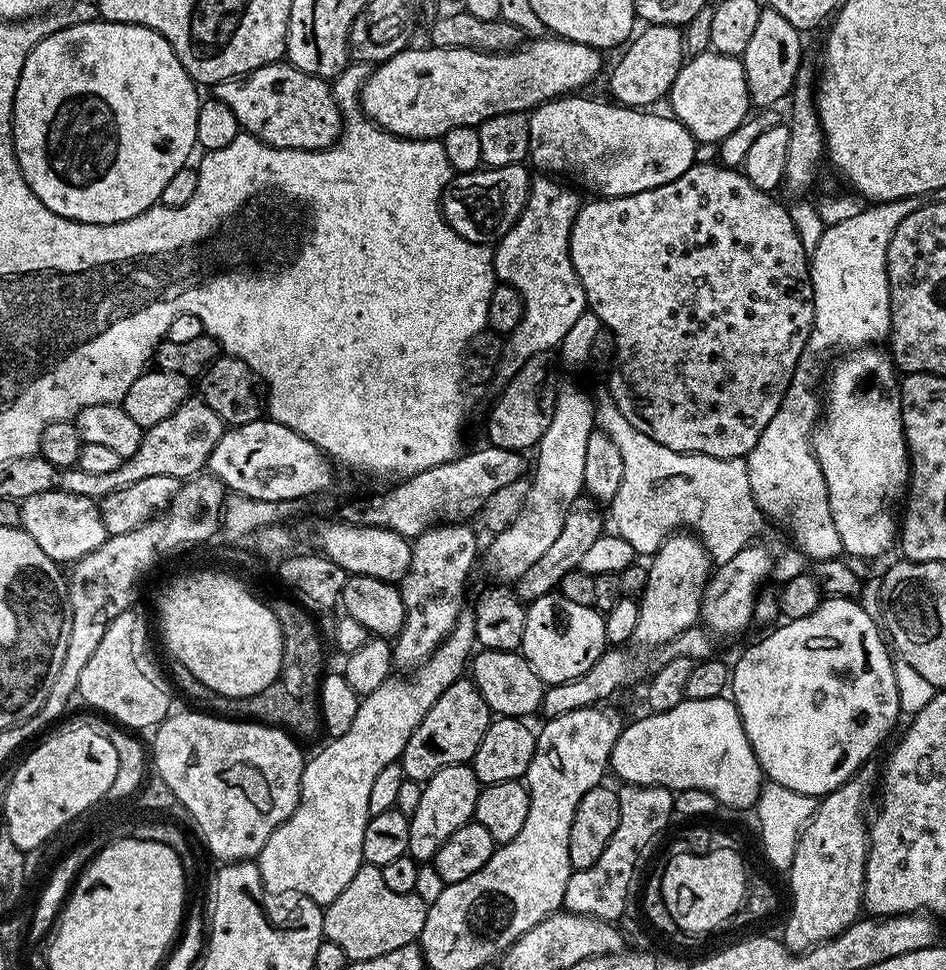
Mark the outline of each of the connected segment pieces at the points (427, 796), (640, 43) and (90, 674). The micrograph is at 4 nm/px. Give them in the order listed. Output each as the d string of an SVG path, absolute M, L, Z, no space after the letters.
M471 763L446 766L430 777L422 787L422 802L418 802L418 810L414 810L408 822L410 838L407 855L417 862L435 858L446 838L450 838L454 830L458 830L475 817L481 787L480 779L476 777Z
M650 24L641 27L619 53L620 61L613 66L612 73L608 76L611 99L619 105L643 110L651 109L651 104L658 103L663 96L665 99L671 93L674 78L678 78L680 67L686 59L684 35L675 24Z
M136 610L118 614L118 618L106 626L106 634L102 634L102 642L98 642L94 654L90 654L90 662L86 662L80 679L79 699L84 699L89 709L111 718L128 730L155 729L174 708L171 694L164 689L148 657L148 648L144 645L147 636L148 624Z

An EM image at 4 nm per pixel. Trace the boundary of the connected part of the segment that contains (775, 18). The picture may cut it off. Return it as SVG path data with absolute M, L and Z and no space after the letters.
M767 6L761 7L758 23L750 43L742 57L744 62L744 77L748 83L748 93L752 95L753 105L757 109L779 105L791 93L796 84L796 75L800 69L804 56L804 44L800 29L790 26L778 10Z

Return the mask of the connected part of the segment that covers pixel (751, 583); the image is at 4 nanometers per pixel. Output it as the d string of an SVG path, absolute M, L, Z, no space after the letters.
M749 546L738 550L730 562L719 565L713 571L704 597L700 603L700 620L703 627L709 633L720 636L736 636L744 627L753 623L752 611L754 610L756 597L765 587L764 579L767 581L772 574L772 556L764 548Z

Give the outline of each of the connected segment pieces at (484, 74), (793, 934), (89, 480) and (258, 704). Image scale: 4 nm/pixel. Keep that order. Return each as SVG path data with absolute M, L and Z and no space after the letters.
M529 39L511 52L431 46L403 48L369 71L360 88L359 111L395 136L434 140L445 136L454 126L478 126L483 120L507 112L524 114L557 97L579 93L599 74L601 49L573 40L544 39Z
M861 767L860 771L853 775L852 779L846 780L842 787L834 789L829 792L827 796L823 797L817 803L816 812L812 815L808 825L802 830L802 834L798 838L798 846L794 850L794 862L792 867L788 869L786 873L786 879L788 879L788 888L792 891L792 913L788 916L788 921L784 924L784 936L782 935L782 943L784 947L789 948L791 952L807 952L809 948L818 946L822 942L832 940L838 934L842 934L842 930L846 930L862 912L862 901L864 898L864 863L868 860L868 830L869 825L866 823L866 816L864 820L864 811L868 808L868 799L873 799L874 785L877 783L877 773L871 772L871 767Z
M189 398L185 404L178 406L178 410L174 410L174 414L170 414L170 418L162 418L162 422L145 431L142 446L138 446L134 454L125 456L122 466L106 474L89 474L78 466L65 468L58 476L59 491L99 502L114 494L114 490L142 482L142 478L169 476L181 482L187 481L205 471L214 446L218 446L225 431L225 420L215 408L205 404L203 399Z
M273 599L271 601L274 616L278 618L278 626L282 630L282 666L278 678L274 682L270 682L270 686L266 686L266 690L262 690L253 696L244 696L241 700L235 700L229 696L219 696L217 692L211 692L206 686L202 686L202 682L198 682L194 678L194 674L190 674L190 670L186 670L186 666L177 663L171 665L173 682L196 703L193 705L197 709L210 712L213 716L222 716L225 720L247 720L257 724L267 724L274 728L283 728L285 732L296 738L312 736L316 731L319 733L322 728L320 681L326 672L326 667L324 668L324 644L320 641L320 632L316 629L315 622L312 621L311 614L313 615L313 613L299 599L296 600Z

